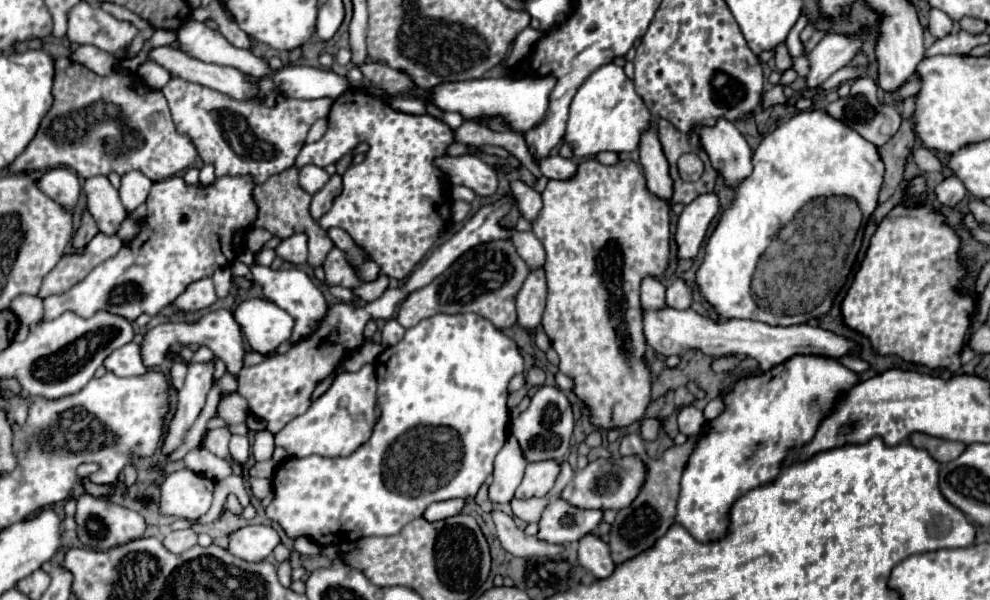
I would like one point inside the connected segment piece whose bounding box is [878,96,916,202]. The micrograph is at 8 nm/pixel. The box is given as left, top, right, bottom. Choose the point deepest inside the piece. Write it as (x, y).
(894, 153)

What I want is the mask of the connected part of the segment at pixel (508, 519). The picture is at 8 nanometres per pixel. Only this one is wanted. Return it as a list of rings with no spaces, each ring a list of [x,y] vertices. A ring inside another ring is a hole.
[[[492,510],[492,520],[494,520],[496,534],[498,534],[502,548],[514,556],[554,556],[564,550],[564,546],[550,544],[550,542],[544,542],[544,540],[538,540],[534,536],[524,534],[512,522],[512,516],[506,512]]]

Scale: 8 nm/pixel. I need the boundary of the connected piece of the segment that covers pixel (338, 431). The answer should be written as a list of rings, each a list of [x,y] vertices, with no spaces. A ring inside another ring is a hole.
[[[366,364],[358,372],[338,374],[326,394],[314,400],[302,416],[294,418],[276,434],[276,446],[282,446],[292,458],[304,458],[310,454],[326,458],[348,456],[372,436],[374,424],[376,424],[376,376],[374,366]]]

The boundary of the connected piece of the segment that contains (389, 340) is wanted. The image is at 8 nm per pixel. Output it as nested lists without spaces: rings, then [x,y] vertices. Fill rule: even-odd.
[[[394,318],[388,320],[386,326],[382,328],[382,346],[394,346],[394,344],[398,344],[402,340],[404,332],[406,330]]]

